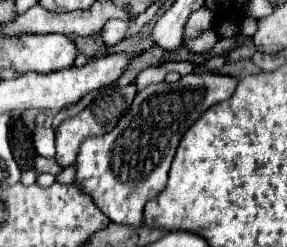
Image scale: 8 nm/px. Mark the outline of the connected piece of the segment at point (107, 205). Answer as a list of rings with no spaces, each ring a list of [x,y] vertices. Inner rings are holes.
[[[201,71],[201,73],[189,73],[183,75],[177,83],[157,83],[161,87],[147,87],[143,91],[137,93],[131,109],[127,111],[127,115],[115,125],[113,131],[101,135],[101,137],[89,137],[81,143],[79,147],[79,155],[75,161],[75,181],[73,185],[79,187],[79,191],[83,191],[85,195],[89,195],[93,199],[93,203],[113,221],[119,225],[131,225],[131,227],[139,227],[143,223],[143,207],[149,199],[155,199],[165,183],[167,183],[167,173],[175,155],[175,149],[183,137],[183,133],[199,119],[199,115],[203,115],[203,111],[207,111],[211,105],[221,103],[225,99],[229,99],[237,87],[239,79],[229,77],[229,75],[219,75],[219,73],[211,73],[211,71]]]

